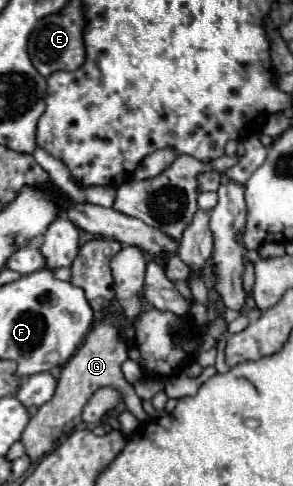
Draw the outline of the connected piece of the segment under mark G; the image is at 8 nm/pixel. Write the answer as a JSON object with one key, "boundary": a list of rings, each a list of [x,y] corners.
{"boundary":[[[108,317],[100,323],[96,323],[92,327],[92,331],[88,333],[84,345],[62,367],[54,397],[38,409],[38,413],[30,419],[28,427],[22,433],[20,441],[26,449],[26,455],[30,457],[30,463],[36,463],[46,453],[50,453],[52,447],[58,443],[58,439],[62,439],[64,435],[68,435],[72,429],[76,429],[82,423],[82,409],[100,387],[112,387],[112,389],[120,391],[126,407],[130,407],[130,411],[136,415],[136,419],[148,421],[148,415],[142,409],[140,397],[134,393],[134,387],[130,383],[126,383],[126,379],[122,375],[122,363],[126,359],[128,359],[128,349],[124,345],[124,341],[120,339],[120,329],[114,325],[114,317]]]}

